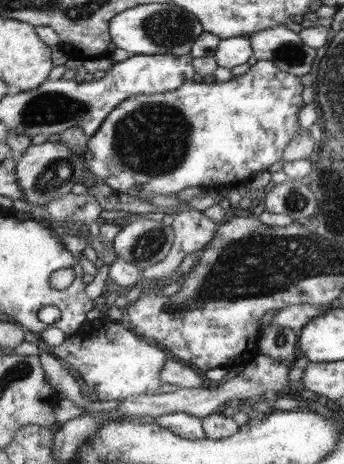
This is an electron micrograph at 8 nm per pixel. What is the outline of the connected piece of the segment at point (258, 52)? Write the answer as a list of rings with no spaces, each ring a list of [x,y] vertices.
[[[274,26],[249,36],[254,58],[272,61],[282,72],[303,76],[312,72],[318,49],[302,42],[299,34],[286,26]]]

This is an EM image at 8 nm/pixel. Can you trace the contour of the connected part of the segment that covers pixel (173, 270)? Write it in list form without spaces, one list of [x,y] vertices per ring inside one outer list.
[[[197,209],[173,215],[175,238],[169,253],[160,262],[142,269],[144,284],[164,278],[177,278],[179,266],[189,254],[200,254],[216,238],[216,222]]]

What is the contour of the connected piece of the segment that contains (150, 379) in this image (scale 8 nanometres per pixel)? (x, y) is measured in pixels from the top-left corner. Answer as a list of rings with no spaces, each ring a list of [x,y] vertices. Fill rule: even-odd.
[[[109,318],[87,320],[80,330],[67,335],[60,346],[50,351],[80,374],[100,400],[126,400],[131,396],[166,394],[177,390],[176,386],[162,380],[163,366],[168,358],[166,352],[160,350],[160,346],[156,348],[146,344],[132,330]]]

